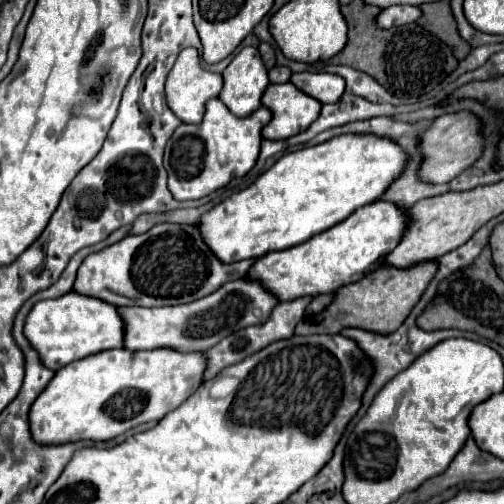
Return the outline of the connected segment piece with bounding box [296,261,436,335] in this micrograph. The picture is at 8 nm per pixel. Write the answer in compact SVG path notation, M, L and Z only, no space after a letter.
M436 261L418 263L410 269L396 269L392 265L382 265L364 279L360 279L358 283L338 289L336 299L328 309L324 309L318 315L306 317L298 323L296 335L322 335L322 333L334 335L346 327L358 327L380 335L394 333L404 323L410 309L418 303L434 273L436 273Z

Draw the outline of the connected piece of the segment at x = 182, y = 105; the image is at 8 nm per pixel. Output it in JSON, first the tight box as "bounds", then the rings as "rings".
{"bounds":[164,47,222,123],"rings":[[[186,47],[186,49],[180,51],[180,55],[178,55],[174,67],[172,67],[172,71],[170,71],[168,77],[166,77],[166,89],[164,89],[166,105],[170,107],[170,111],[172,111],[182,123],[200,123],[200,119],[204,117],[204,103],[206,103],[208,99],[212,99],[212,97],[218,97],[220,87],[222,87],[220,75],[202,69],[202,67],[200,67],[198,51],[192,49],[192,47]]]}

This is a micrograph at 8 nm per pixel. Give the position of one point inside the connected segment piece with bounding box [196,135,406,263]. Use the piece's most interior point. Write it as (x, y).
(305, 192)

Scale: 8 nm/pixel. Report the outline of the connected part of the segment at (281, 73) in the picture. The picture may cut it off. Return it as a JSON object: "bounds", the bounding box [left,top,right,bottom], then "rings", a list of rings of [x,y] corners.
{"bounds":[268,67,292,83],"rings":[[[272,67],[268,69],[268,79],[270,83],[288,83],[292,71],[288,67]]]}

